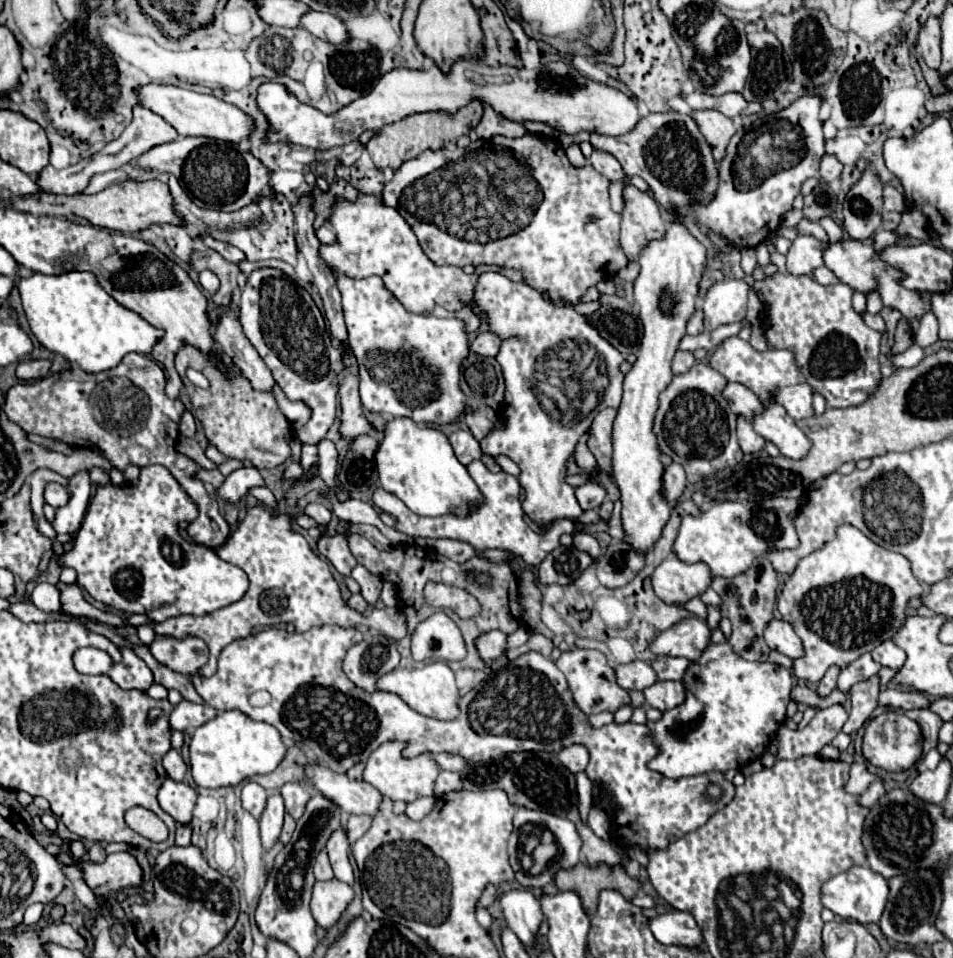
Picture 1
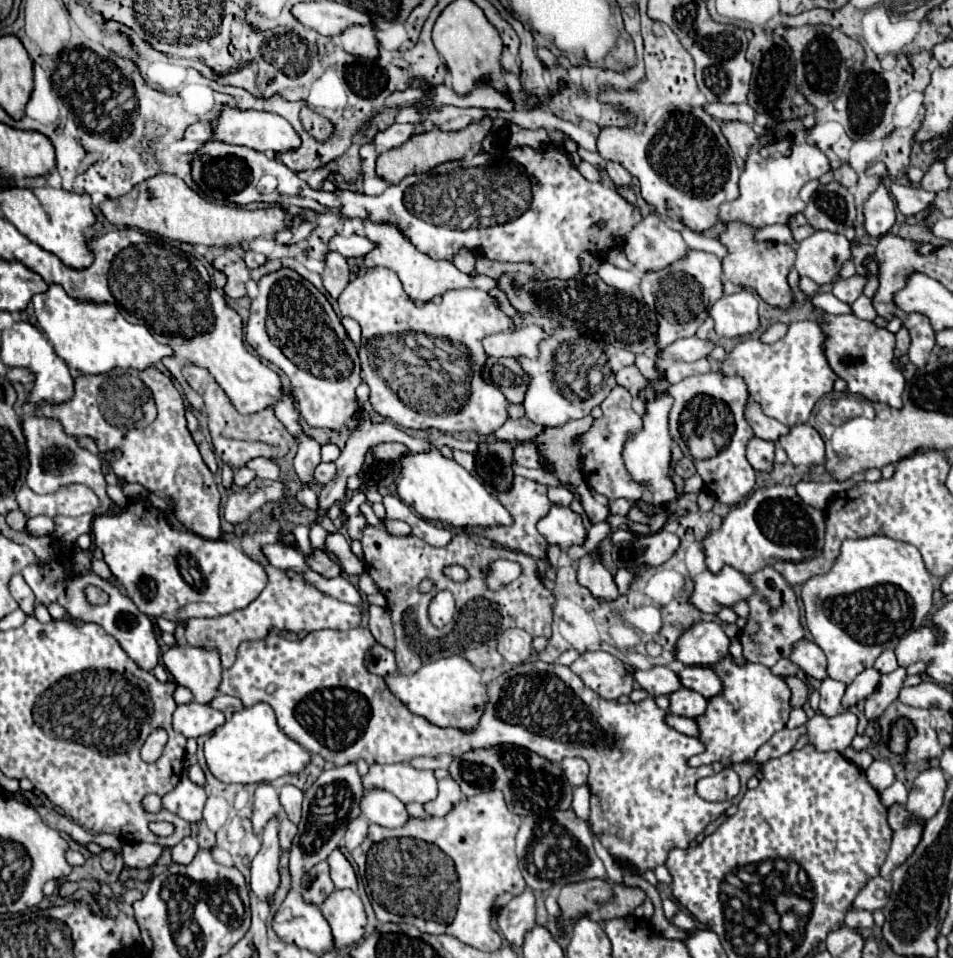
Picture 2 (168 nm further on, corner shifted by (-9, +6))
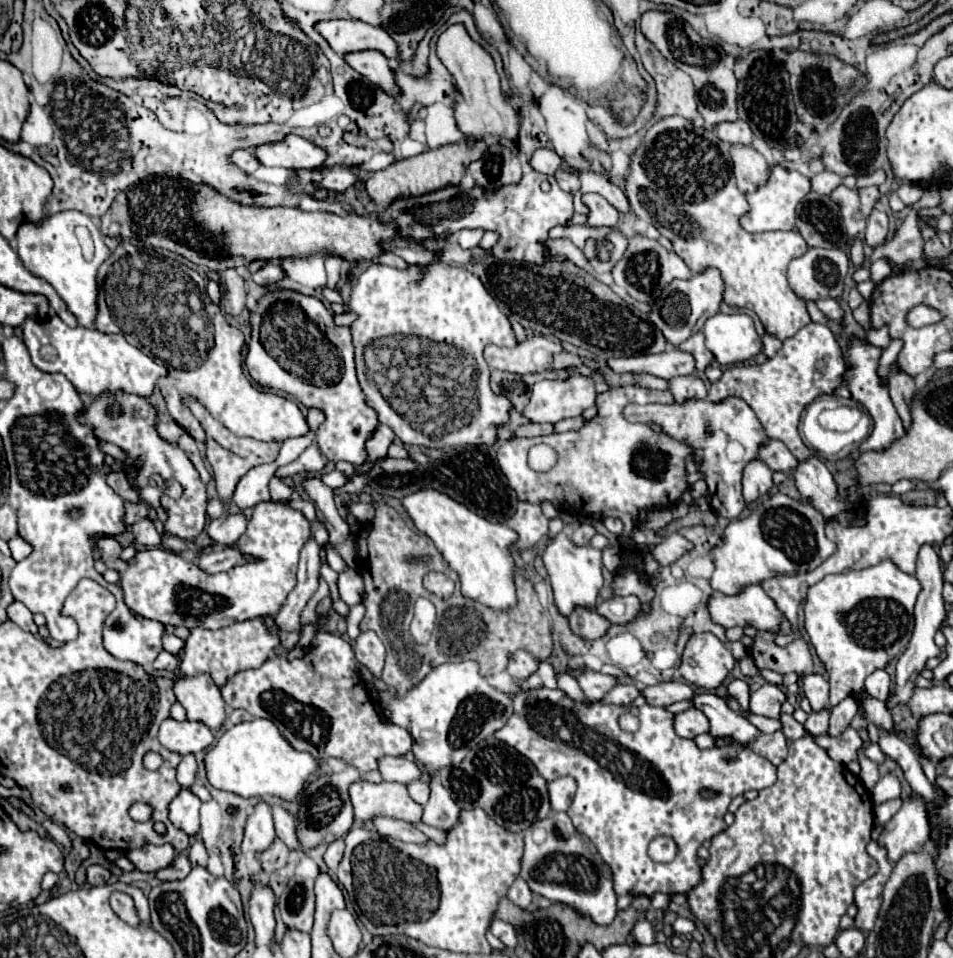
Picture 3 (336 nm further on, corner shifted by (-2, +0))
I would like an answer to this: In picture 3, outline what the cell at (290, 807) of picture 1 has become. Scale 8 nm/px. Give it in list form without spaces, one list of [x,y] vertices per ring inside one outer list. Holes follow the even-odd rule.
[[[273,805],[273,819],[275,819],[275,831],[281,841],[293,851],[297,847],[297,837],[295,837],[295,817],[283,809],[281,805]]]

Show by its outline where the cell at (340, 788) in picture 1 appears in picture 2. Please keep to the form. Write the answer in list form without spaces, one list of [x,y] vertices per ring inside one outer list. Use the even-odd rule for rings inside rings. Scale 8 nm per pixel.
[[[372,789],[364,793],[362,815],[382,827],[402,827],[410,817],[404,803],[382,789]]]

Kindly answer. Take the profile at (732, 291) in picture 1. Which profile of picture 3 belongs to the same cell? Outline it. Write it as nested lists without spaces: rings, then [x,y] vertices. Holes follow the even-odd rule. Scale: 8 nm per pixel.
[[[719,311],[707,319],[703,333],[707,347],[721,365],[743,363],[757,355],[763,345],[753,327],[753,319],[745,313]]]

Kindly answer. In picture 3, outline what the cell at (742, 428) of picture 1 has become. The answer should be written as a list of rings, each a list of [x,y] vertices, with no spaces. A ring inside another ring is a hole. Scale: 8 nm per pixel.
[[[753,459],[743,469],[743,497],[747,503],[753,503],[761,495],[765,495],[773,485],[773,471],[765,461]]]

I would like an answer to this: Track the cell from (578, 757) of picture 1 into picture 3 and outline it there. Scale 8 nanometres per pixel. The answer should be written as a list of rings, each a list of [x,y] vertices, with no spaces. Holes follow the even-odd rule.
[[[569,775],[551,781],[549,783],[549,795],[551,795],[553,809],[555,811],[567,811],[571,801],[573,801],[575,791],[577,791],[577,781],[573,777],[569,777]]]

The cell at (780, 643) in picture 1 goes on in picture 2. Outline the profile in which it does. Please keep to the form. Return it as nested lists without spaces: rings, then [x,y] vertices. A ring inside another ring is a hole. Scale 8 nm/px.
[[[802,639],[800,643],[796,643],[790,661],[796,663],[808,677],[812,677],[816,681],[824,681],[828,677],[826,655],[822,653],[822,649],[816,643],[812,643],[808,639]]]

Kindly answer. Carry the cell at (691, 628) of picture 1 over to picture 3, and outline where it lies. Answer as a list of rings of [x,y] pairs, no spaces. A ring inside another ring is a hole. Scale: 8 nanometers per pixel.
[[[695,633],[689,637],[681,655],[679,673],[703,689],[715,689],[733,669],[735,659],[727,645],[713,633]]]

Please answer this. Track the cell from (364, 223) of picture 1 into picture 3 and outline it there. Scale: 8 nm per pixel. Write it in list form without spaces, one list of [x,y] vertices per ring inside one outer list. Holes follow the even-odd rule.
[[[381,253],[377,257],[377,263],[381,265],[389,265],[389,267],[395,267],[395,269],[409,269],[409,263],[405,263],[401,257],[393,255],[393,253]]]

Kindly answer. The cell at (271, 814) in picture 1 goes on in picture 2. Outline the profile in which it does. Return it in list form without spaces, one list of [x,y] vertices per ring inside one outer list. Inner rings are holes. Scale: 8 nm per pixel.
[[[272,819],[262,833],[262,849],[252,859],[252,877],[250,877],[250,889],[252,893],[272,905],[274,893],[280,887],[280,873],[278,873],[278,857],[280,857],[280,845],[278,845],[278,819]]]

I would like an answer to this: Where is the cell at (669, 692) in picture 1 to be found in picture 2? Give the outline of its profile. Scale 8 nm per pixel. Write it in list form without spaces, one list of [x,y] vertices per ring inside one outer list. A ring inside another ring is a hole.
[[[682,687],[680,691],[670,695],[670,713],[678,715],[678,717],[690,717],[696,719],[696,715],[704,715],[708,701],[696,693],[690,691],[686,687]]]

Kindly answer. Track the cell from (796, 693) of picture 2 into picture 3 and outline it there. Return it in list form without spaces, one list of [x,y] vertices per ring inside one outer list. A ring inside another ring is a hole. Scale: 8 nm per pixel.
[[[765,683],[763,687],[759,687],[757,691],[751,693],[749,709],[751,709],[751,713],[779,719],[781,717],[781,705],[785,703],[785,699],[787,697],[785,697],[785,691],[781,687]]]

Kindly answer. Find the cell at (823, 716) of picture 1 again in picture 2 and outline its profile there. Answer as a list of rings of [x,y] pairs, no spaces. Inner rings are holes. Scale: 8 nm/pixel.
[[[850,711],[838,713],[836,717],[824,717],[816,713],[806,723],[806,731],[810,733],[810,743],[818,751],[844,751],[850,747],[854,735],[856,735],[858,717]]]

